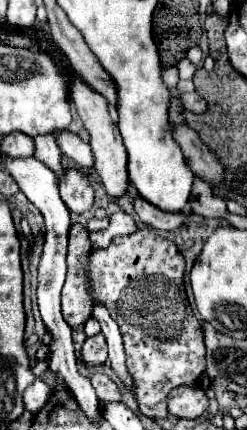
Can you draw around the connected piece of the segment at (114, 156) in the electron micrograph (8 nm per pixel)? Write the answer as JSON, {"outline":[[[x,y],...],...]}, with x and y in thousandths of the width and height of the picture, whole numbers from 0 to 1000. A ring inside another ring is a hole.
{"outline":[[[283,165],[283,235],[308,244],[308,258],[340,286],[340,295],[364,309],[364,342],[381,356],[381,393],[405,402],[429,449],[486,458],[510,444],[510,426],[518,426],[518,398],[510,398],[510,347],[486,319],[478,295],[453,286],[445,267],[437,267],[437,235],[421,235],[421,226],[405,226],[405,216],[389,216],[381,207],[356,207],[356,198],[340,198],[340,188],[324,188],[324,179],[308,179],[308,165]]]}

